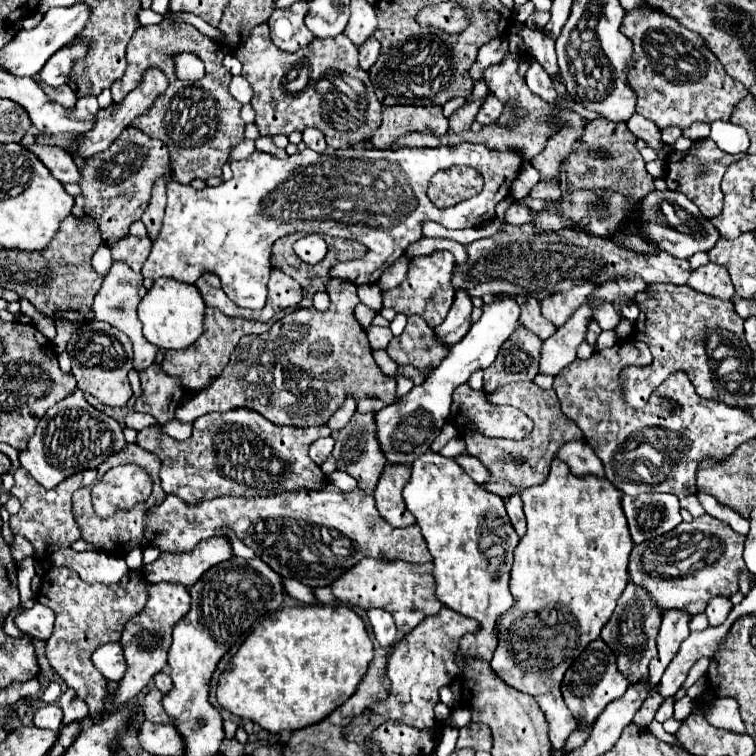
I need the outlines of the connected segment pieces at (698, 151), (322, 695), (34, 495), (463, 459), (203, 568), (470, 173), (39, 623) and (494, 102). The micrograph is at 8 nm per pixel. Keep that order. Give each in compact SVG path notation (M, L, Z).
M708 137L702 141L696 141L692 145L692 149L688 149L686 153L682 151L674 151L668 159L666 159L666 185L672 191L680 191L684 193L690 201L694 203L706 203L706 217L716 217L722 211L722 191L720 191L720 181L728 169L728 165L732 161L736 161L742 155L728 155L722 149L718 149L718 145Z
M286 607L278 611L278 619L264 619L246 637L236 655L230 659L228 673L222 675L216 697L226 711L236 717L250 719L270 733L296 731L322 721L348 697L352 697L364 673L368 671L372 655L374 649L366 633L364 621L350 607Z
M22 467L14 473L14 479L16 479L16 483L14 483L10 493L20 499L22 509L16 515L10 517L10 529L16 535L22 535L32 543L32 547L34 547L34 555L32 557L36 561L42 561L42 559L46 561L52 555L52 549L70 547L74 541L80 539L80 529L78 529L78 525L76 525L76 521L72 517L72 493L94 483L94 479L96 479L96 471L94 469L76 473L76 475L68 477L68 479L64 479L64 483L56 485L54 489L44 489L42 485L38 485L28 475L28 471L24 471Z
M458 455L456 461L464 467L464 471L466 471L476 483L484 485L484 483L490 479L490 471L488 471L478 459L474 459L472 455Z
M226 537L206 539L184 555L162 553L154 563L144 567L144 577L150 583L170 581L192 587L210 567L232 557L232 545Z
M448 167L430 179L427 195L438 207L452 207L482 191L484 179L472 167Z
M36 603L32 609L22 611L14 623L20 631L28 633L30 637L46 641L54 627L54 615L52 615L52 609L44 607L42 603Z
M488 93L488 97L484 99L484 105L480 107L480 111L476 115L476 121L482 123L482 125L490 125L490 123L494 123L500 117L500 113L502 113L500 99L496 99L496 95Z

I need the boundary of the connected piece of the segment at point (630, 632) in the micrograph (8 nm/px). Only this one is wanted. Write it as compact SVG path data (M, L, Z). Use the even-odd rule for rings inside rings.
M628 583L618 599L618 605L610 621L602 629L602 639L614 651L614 655L618 653L616 657L618 669L620 673L624 673L630 685L648 679L648 663L652 657L656 657L656 635L660 631L660 623L662 623L662 611L656 611L656 607L652 607L652 599L648 599L648 591L644 591L644 587L632 587L632 583Z

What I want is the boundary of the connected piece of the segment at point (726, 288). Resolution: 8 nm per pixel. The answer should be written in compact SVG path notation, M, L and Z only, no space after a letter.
M712 263L694 269L688 279L688 285L704 295L714 295L720 299L732 299L734 295L734 287L732 287L728 271Z

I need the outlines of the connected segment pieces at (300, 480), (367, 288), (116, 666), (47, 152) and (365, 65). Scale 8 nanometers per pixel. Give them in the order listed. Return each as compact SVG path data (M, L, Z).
M232 409L204 415L194 421L190 439L176 441L158 429L142 429L138 445L162 459L162 487L186 503L200 503L220 495L280 495L284 491L322 489L328 485L320 465L308 459L308 447L332 431L322 427L280 427L256 411Z
M368 283L368 285L360 285L358 287L358 297L364 305L368 305L372 311L380 311L382 309L382 291L376 283Z
M108 643L92 653L94 667L110 681L118 681L126 671L126 661L120 643Z
M32 145L28 147L30 151L34 151L38 155L38 159L50 169L50 173L60 179L62 183L80 183L80 169L76 167L76 163L72 161L72 157L68 157L68 153L60 147L48 147L48 145Z
M368 37L364 41L364 45L360 45L360 67L364 71L368 71L374 65L374 61L378 57L378 51L380 51L380 43L374 37Z

